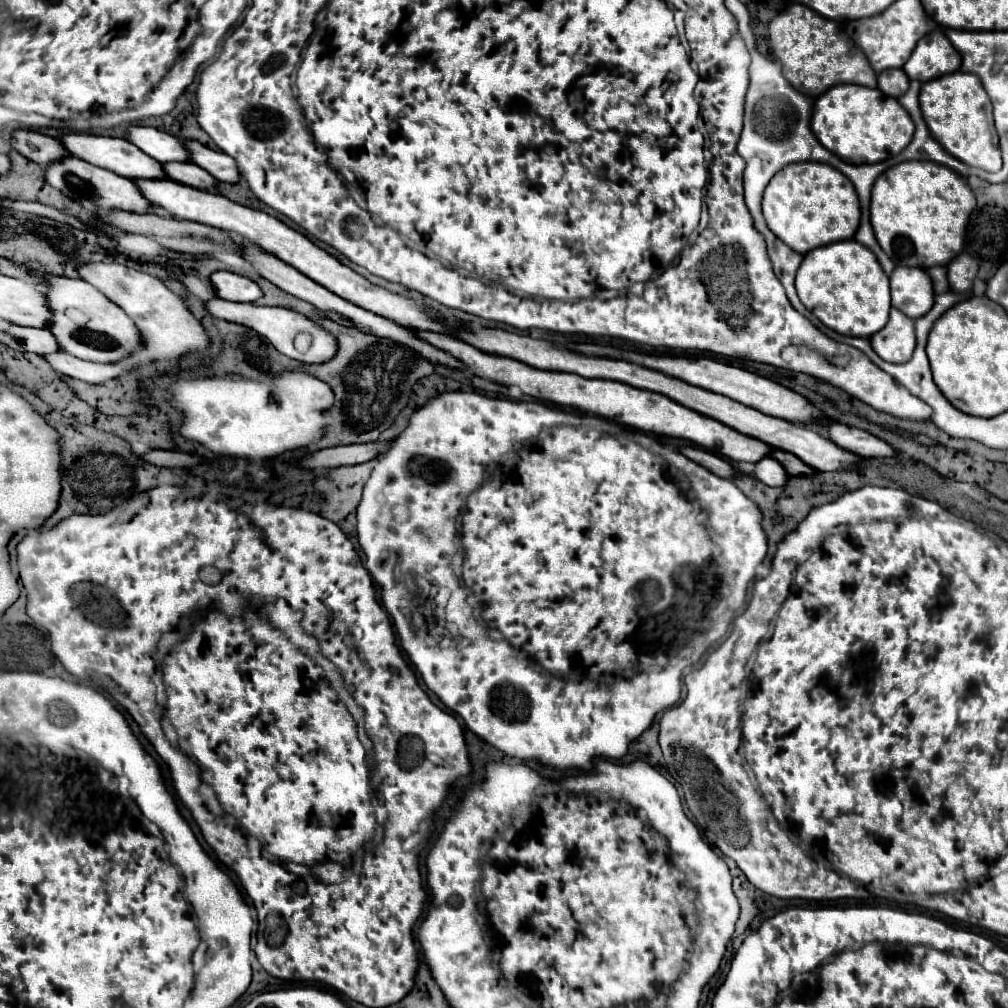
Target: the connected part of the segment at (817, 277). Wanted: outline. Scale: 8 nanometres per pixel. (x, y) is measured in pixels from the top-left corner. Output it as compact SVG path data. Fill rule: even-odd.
M842 240L808 252L796 274L796 290L802 304L830 330L844 336L870 338L888 322L890 288L888 276L866 246Z

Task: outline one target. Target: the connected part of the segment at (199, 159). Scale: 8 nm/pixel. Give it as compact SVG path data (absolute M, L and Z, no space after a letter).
M188 140L186 148L190 150L192 162L208 170L216 180L220 182L240 182L242 180L242 174L238 174L238 164L228 154L206 148L204 144L194 142L194 140Z

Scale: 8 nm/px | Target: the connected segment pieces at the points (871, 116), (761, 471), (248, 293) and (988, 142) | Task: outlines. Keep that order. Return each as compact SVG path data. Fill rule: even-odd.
M838 84L816 98L810 130L824 148L850 164L874 164L902 152L912 136L914 122L896 98L886 98L880 90L856 84Z
M764 458L764 460L756 462L754 474L766 486L784 486L788 482L788 478L790 478L786 474L786 468L778 466L778 462L774 462L774 458Z
M214 272L210 276L212 286L216 290L218 298L224 300L232 300L232 302L256 302L262 296L262 290L258 288L256 282L252 282L250 278L238 276L234 272Z
M954 72L922 84L920 108L932 138L942 144L948 154L986 172L998 172L1002 168L998 134L992 122L992 104L978 76Z

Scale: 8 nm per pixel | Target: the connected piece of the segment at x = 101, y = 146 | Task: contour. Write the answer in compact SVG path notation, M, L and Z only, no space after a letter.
M64 134L60 138L60 142L64 144L64 148L80 158L80 160L86 160L94 166L102 166L110 172L116 172L116 174L122 174L126 178L132 178L132 180L158 180L158 178L168 178L166 172L164 172L164 166L150 158L148 154L144 154L138 146L134 146L132 142L124 140L124 138L106 138L106 136L92 136L92 134Z

